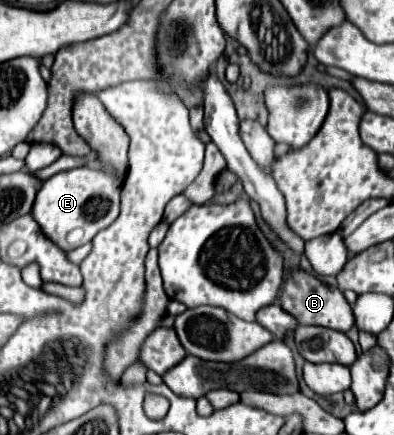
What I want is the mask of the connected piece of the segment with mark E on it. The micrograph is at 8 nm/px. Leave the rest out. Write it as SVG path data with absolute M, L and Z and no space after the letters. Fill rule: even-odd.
M80 167L80 169L62 171L42 183L36 195L36 203L32 207L32 217L42 227L46 237L52 237L52 241L58 247L72 251L92 241L98 231L108 227L114 221L114 217L118 217L120 189L122 183L118 179L98 173L98 169Z

